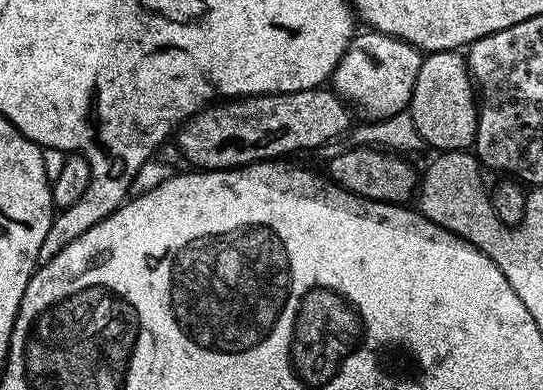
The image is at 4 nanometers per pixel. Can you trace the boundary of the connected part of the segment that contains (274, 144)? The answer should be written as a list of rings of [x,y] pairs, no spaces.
[[[326,87],[298,92],[265,93],[233,98],[207,106],[176,133],[183,158],[202,171],[239,169],[257,161],[285,158],[297,149],[318,149],[334,141],[350,125],[351,110],[337,93]]]

